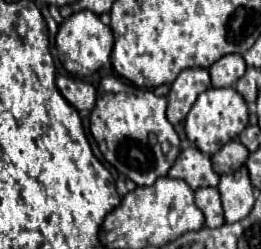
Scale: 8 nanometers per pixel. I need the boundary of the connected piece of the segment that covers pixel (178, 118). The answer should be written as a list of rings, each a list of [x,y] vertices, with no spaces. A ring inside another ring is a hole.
[[[195,67],[195,69],[183,71],[183,75],[179,75],[171,85],[171,93],[167,97],[169,99],[167,119],[173,125],[181,123],[187,117],[191,105],[195,103],[195,95],[203,93],[209,87],[211,87],[211,79],[205,69]]]

